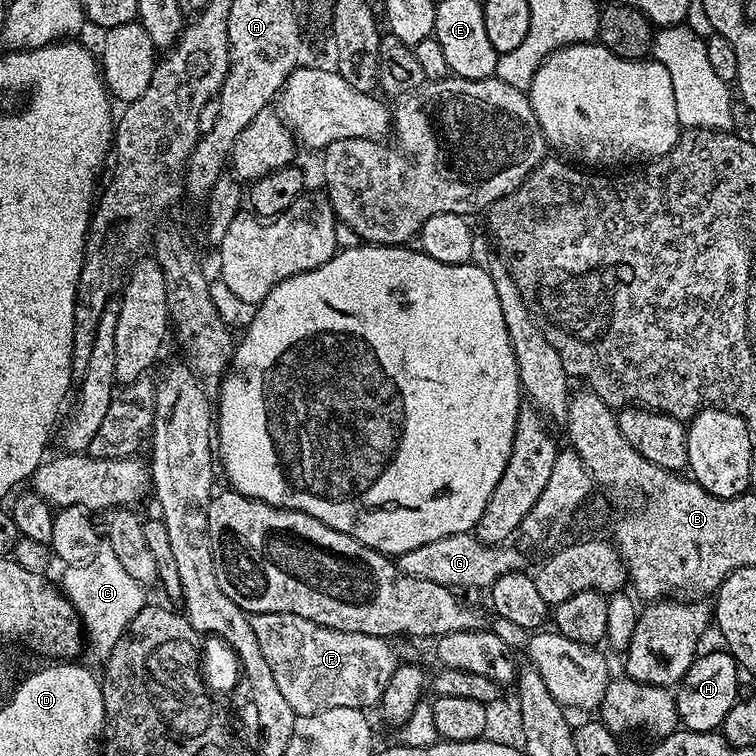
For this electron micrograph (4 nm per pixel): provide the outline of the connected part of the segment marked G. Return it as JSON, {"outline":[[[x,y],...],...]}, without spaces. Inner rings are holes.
{"outline":[[[463,532],[450,534],[446,538],[434,538],[434,542],[426,542],[426,546],[414,546],[414,550],[406,550],[402,555],[395,557],[395,562],[402,570],[402,574],[410,574],[410,578],[438,582],[453,590],[461,590],[460,588],[488,590],[502,574],[521,571],[519,550],[508,547],[483,544],[472,532]]]}

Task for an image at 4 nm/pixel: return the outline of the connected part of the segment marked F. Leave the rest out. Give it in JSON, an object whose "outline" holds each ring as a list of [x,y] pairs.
{"outline":[[[265,612],[249,615],[248,621],[258,638],[262,658],[274,674],[282,698],[290,702],[297,716],[318,714],[338,706],[368,710],[379,705],[386,682],[398,667],[396,652],[383,636],[354,634],[310,622],[298,614]]]}

